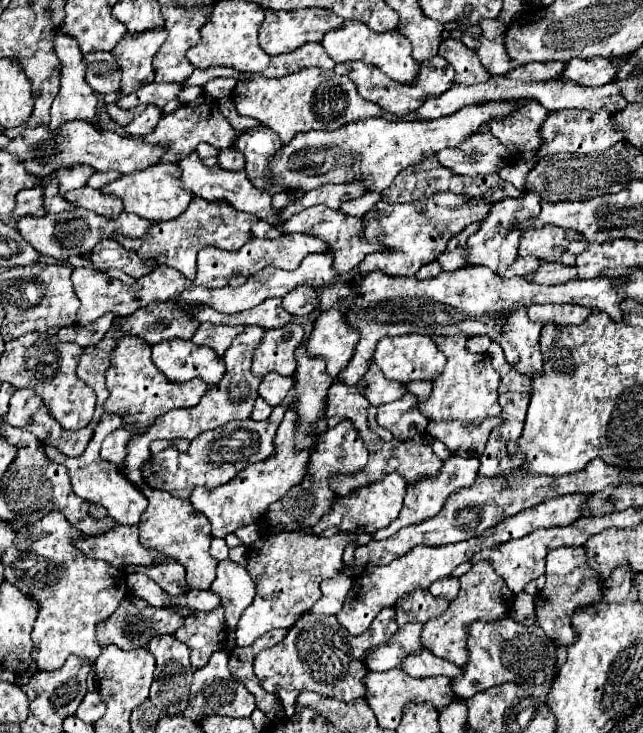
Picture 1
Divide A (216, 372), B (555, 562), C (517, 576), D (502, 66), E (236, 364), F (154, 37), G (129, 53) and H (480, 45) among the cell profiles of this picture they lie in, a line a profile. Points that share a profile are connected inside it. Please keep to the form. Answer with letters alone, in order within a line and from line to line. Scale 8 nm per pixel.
A
B
C
D H
E
F G

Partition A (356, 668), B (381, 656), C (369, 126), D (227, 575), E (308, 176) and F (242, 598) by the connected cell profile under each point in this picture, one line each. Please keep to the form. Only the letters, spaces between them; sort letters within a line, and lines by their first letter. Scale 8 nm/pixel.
A
B
C E
D F

